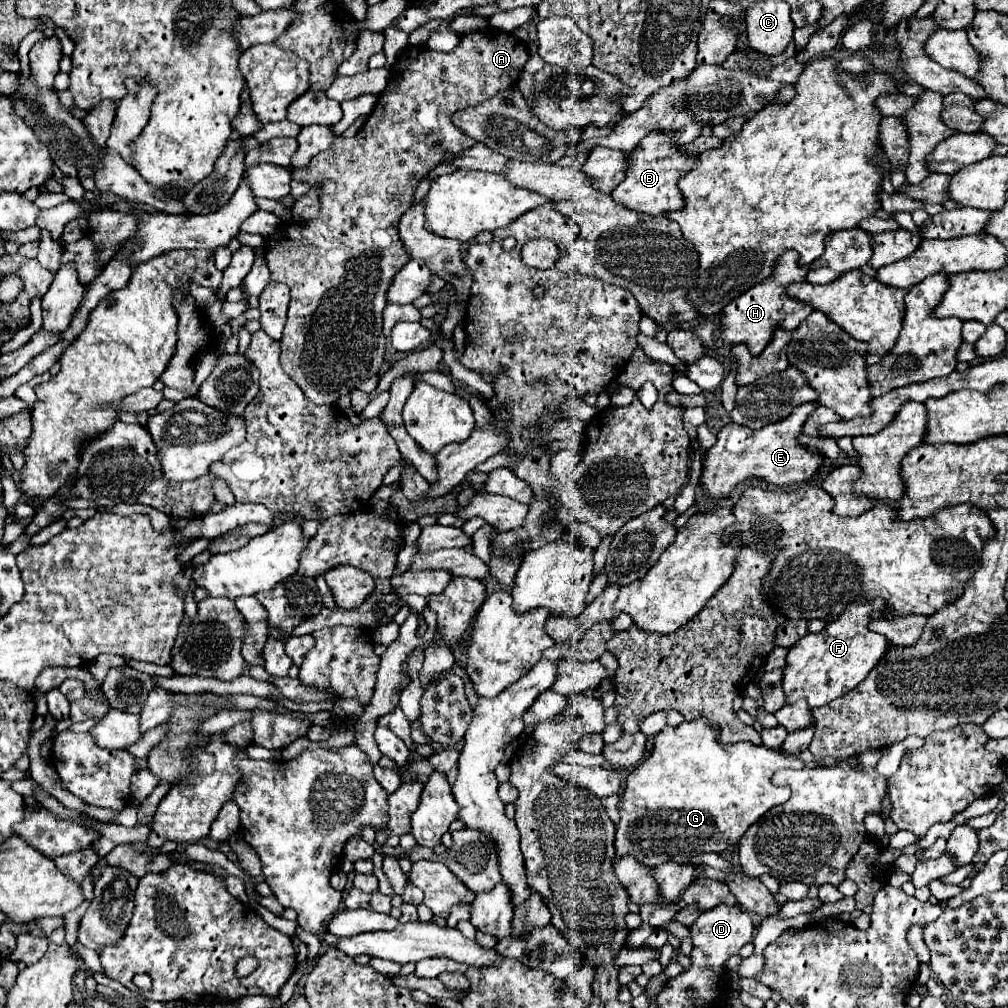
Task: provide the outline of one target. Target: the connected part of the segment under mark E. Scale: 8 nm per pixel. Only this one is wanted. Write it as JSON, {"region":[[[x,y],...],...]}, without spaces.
{"region":[[[812,401],[810,405],[798,405],[790,417],[764,425],[762,429],[750,429],[744,425],[728,423],[718,431],[716,443],[708,449],[706,461],[704,461],[704,473],[702,473],[702,487],[710,497],[726,497],[734,485],[746,481],[748,477],[764,479],[772,485],[784,487],[792,483],[802,483],[812,477],[812,473],[822,465],[824,455],[808,451],[800,443],[802,427],[808,421],[808,417],[816,411],[818,401]]]}

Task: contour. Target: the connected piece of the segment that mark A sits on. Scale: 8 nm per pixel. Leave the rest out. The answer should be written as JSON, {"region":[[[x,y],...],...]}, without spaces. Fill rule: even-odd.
{"region":[[[494,27],[462,35],[452,53],[430,51],[424,45],[406,47],[390,67],[388,85],[378,95],[378,103],[368,115],[366,125],[350,139],[338,137],[332,149],[316,155],[306,167],[292,169],[296,181],[306,181],[320,191],[320,213],[310,221],[280,223],[266,241],[264,257],[272,279],[286,283],[292,291],[288,321],[280,339],[282,369],[300,385],[312,403],[334,405],[338,397],[348,395],[358,383],[380,373],[386,351],[386,337],[382,333],[386,293],[394,275],[410,261],[406,249],[402,249],[402,241],[398,241],[398,221],[402,213],[412,207],[418,181],[426,177],[428,171],[474,147],[476,141],[470,141],[466,133],[452,125],[452,115],[512,89],[526,61],[528,49],[524,43],[512,33],[500,33]]]}

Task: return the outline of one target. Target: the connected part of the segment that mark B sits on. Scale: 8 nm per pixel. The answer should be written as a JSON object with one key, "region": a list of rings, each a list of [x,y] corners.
{"region":[[[648,133],[648,137],[638,143],[638,147],[630,153],[624,181],[612,191],[618,203],[648,215],[668,215],[684,207],[684,197],[676,183],[684,173],[688,173],[688,169],[694,169],[698,157],[682,153],[680,145],[674,143],[676,139],[678,133]]]}

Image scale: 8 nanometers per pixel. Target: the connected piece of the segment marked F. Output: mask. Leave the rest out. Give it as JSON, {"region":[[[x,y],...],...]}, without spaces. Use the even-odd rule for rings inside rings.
{"region":[[[852,603],[836,621],[830,621],[820,633],[810,633],[796,645],[792,645],[782,679],[786,701],[796,703],[798,699],[806,699],[810,707],[822,707],[856,689],[866,679],[870,669],[874,669],[874,665],[878,665],[878,661],[890,649],[886,637],[870,631],[868,623],[868,607]]]}

